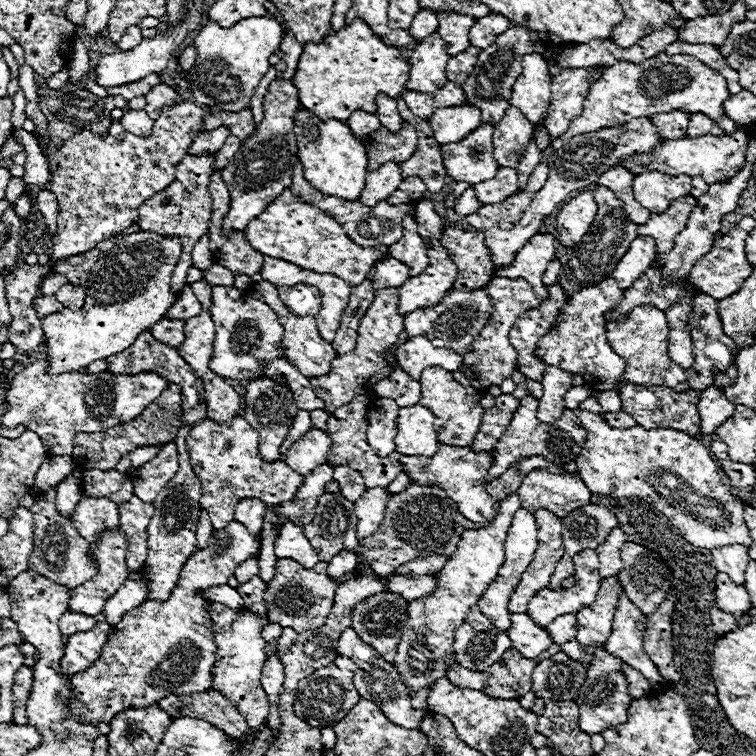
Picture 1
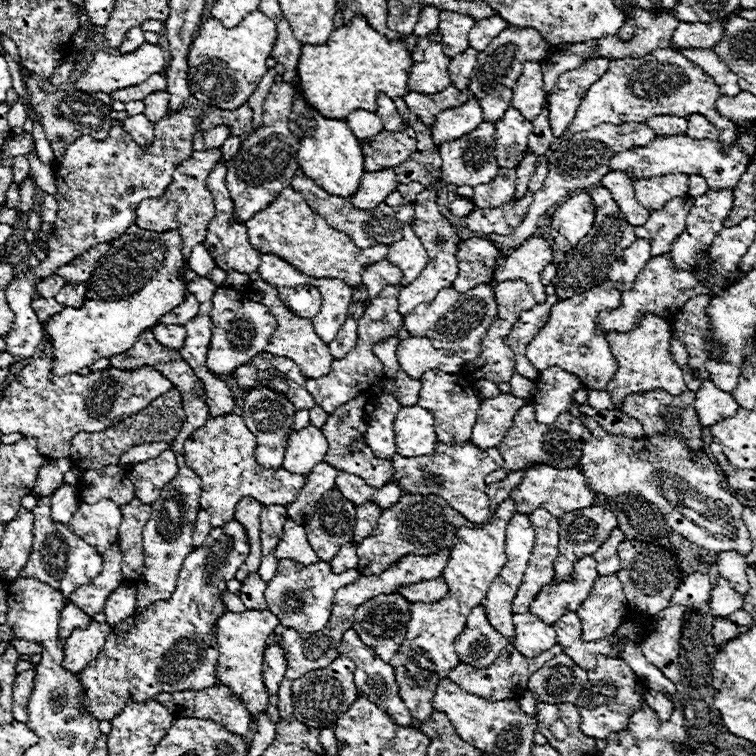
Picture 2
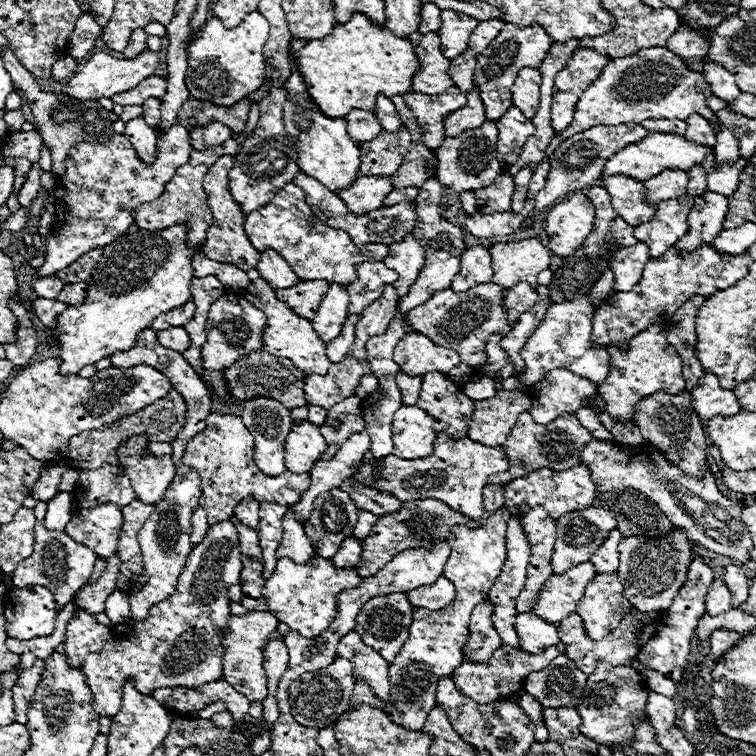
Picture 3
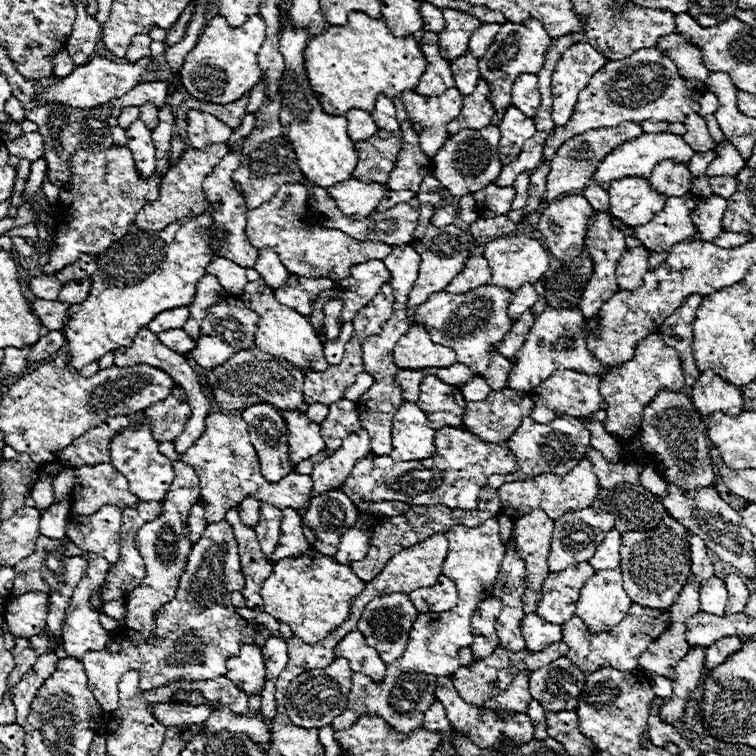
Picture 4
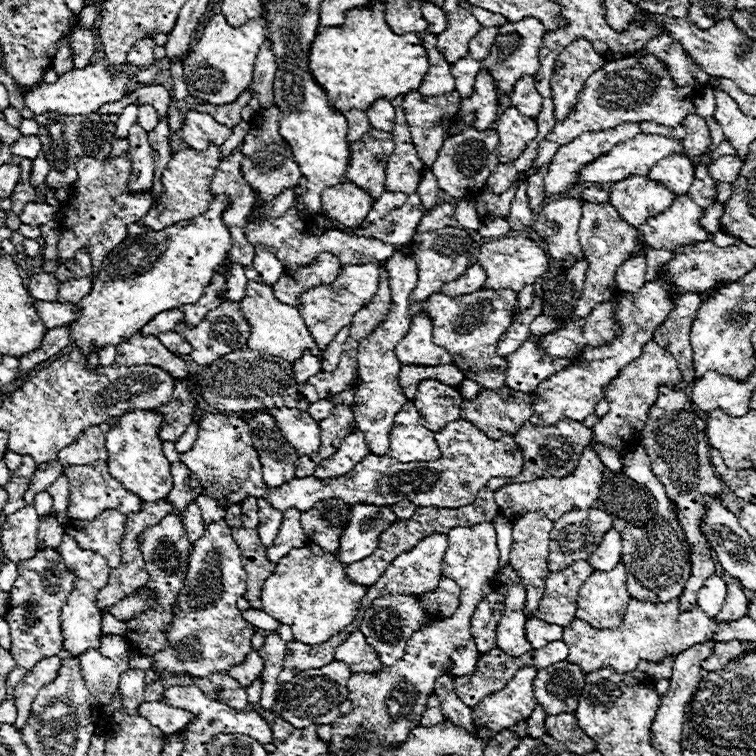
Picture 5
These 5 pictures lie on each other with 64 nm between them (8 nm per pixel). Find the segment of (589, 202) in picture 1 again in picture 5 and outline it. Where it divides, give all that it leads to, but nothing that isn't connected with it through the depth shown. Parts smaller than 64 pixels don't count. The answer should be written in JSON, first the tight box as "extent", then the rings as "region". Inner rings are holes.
{"extent":[534,198,582,262],"region":[[[560,198],[546,204],[534,222],[534,232],[544,240],[546,252],[560,262],[582,258],[578,228],[582,218],[582,202],[578,198]]]}

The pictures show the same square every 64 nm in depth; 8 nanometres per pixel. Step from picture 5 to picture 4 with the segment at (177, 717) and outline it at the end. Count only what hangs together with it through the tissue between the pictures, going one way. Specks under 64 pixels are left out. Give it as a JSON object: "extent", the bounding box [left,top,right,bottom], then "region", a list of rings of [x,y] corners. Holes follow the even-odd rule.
{"extent":[154,702,220,728],"region":[[[208,702],[206,706],[180,706],[180,704],[154,704],[154,714],[164,722],[166,728],[180,726],[180,724],[198,724],[204,722],[212,708],[220,706],[220,702]]]}

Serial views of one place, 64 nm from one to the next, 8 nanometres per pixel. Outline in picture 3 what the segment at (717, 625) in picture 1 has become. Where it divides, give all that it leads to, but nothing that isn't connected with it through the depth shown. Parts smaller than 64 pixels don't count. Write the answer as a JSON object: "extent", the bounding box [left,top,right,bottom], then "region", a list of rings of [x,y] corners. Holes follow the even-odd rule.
{"extent":[710,628,742,658],"region":[[[720,628],[720,630],[714,630],[712,632],[712,640],[710,640],[710,654],[712,654],[712,658],[718,658],[718,656],[722,656],[730,646],[734,646],[738,640],[742,638],[742,634],[738,634],[738,632],[728,632],[728,630],[724,630],[724,628]]]}

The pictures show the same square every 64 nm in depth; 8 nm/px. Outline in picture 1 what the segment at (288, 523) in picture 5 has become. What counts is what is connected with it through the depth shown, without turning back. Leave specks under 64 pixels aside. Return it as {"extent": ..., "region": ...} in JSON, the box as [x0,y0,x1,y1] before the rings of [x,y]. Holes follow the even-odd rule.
{"extent":[274,524,320,568],"region":[[[284,524],[282,526],[278,540],[274,544],[274,552],[278,558],[298,560],[298,564],[302,564],[304,568],[312,568],[320,562],[316,548],[312,548],[312,544],[304,536],[302,528],[296,524]]]}

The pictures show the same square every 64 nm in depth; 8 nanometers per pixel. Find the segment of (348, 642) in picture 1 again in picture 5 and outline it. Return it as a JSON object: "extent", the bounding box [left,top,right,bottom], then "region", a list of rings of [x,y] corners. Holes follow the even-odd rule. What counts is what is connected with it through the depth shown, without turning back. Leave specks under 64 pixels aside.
{"extent":[334,630,384,674],"region":[[[360,630],[352,632],[334,650],[334,658],[346,662],[352,672],[372,672],[372,674],[378,674],[384,668],[384,664],[380,662],[378,654],[374,652],[374,648],[370,648],[366,644],[366,638],[364,638],[364,634]]]}

